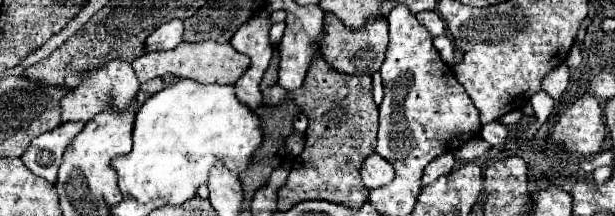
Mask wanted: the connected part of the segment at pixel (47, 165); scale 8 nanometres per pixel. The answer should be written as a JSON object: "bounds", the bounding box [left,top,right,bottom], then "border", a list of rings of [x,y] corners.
{"bounds":[23,121,83,183],"border":[[[69,121],[61,123],[53,131],[47,131],[39,137],[35,137],[29,145],[29,149],[23,153],[25,167],[37,175],[47,179],[49,183],[57,181],[57,169],[61,163],[61,157],[65,153],[65,147],[73,141],[73,137],[83,129],[83,121]]]}

